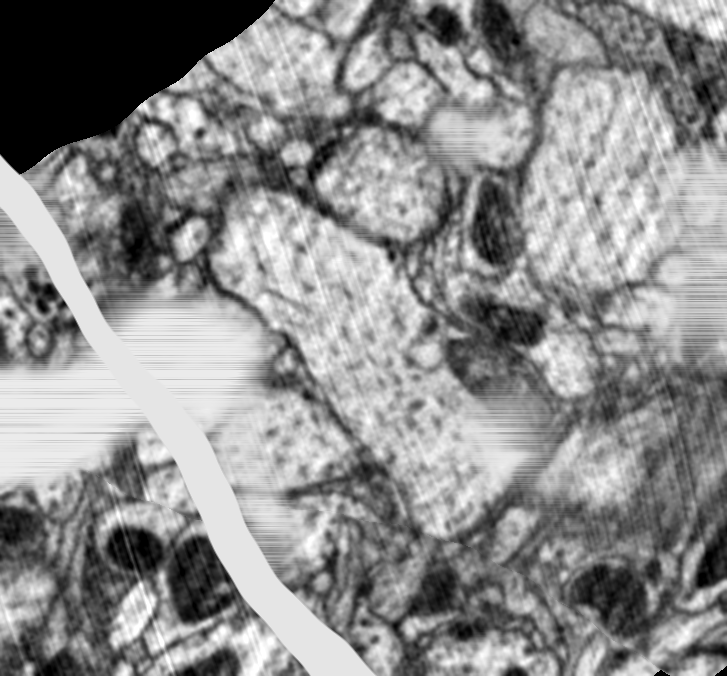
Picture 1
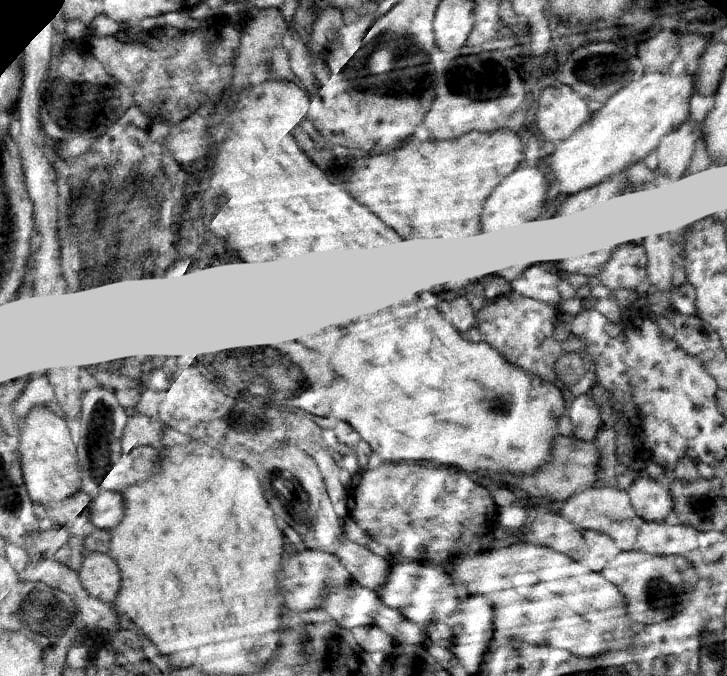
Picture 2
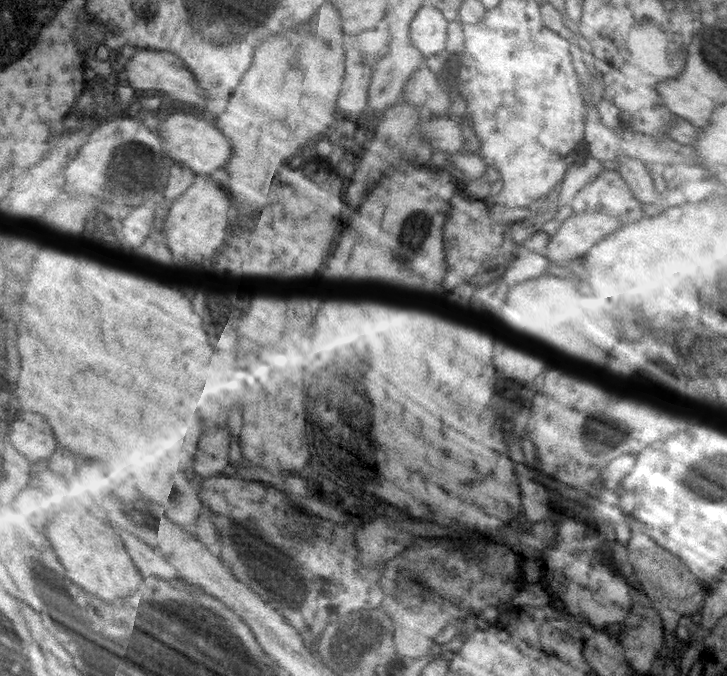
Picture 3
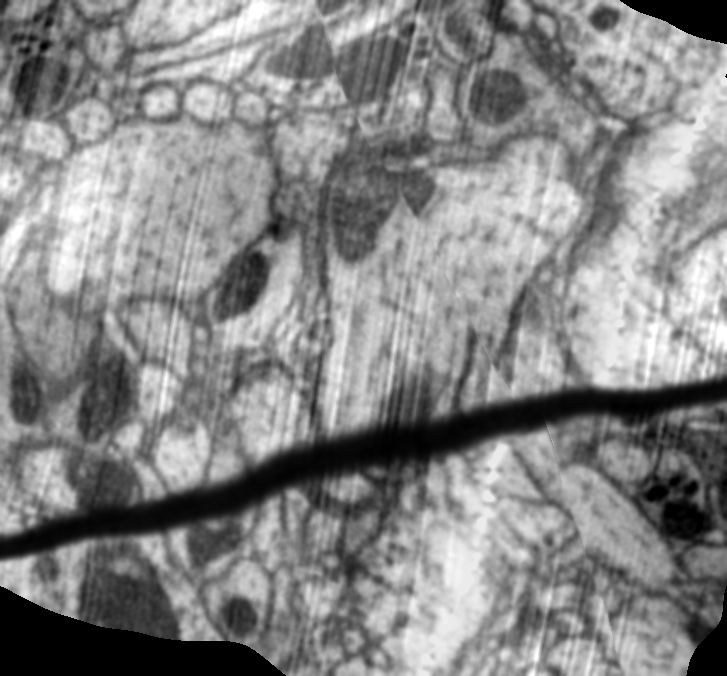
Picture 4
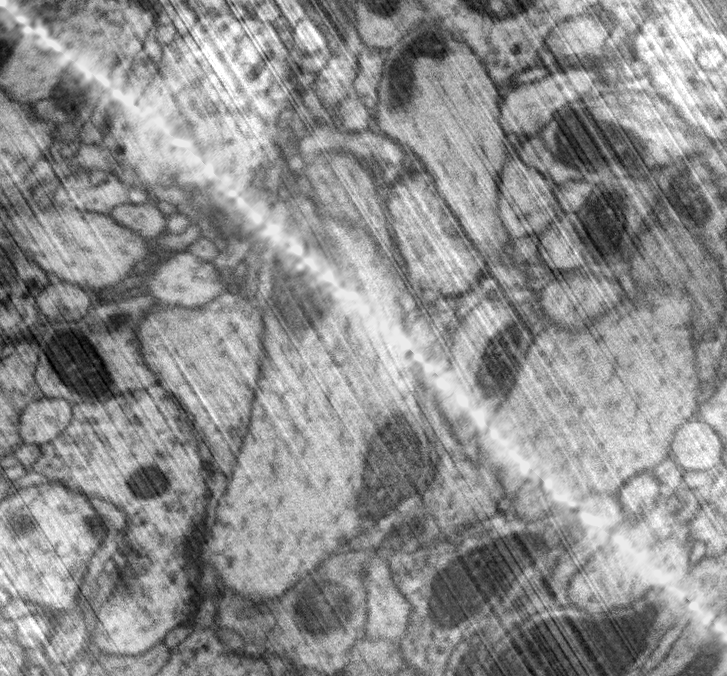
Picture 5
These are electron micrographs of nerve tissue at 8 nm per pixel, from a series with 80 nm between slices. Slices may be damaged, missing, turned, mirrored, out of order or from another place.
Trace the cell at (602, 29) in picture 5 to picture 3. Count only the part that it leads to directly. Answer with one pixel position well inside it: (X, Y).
(166, 73)

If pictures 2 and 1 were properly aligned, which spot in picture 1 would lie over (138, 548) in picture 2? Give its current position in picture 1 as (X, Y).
(661, 225)

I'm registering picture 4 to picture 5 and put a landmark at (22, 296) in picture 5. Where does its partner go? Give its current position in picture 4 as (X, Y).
(659, 478)

